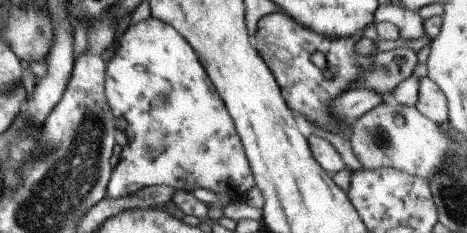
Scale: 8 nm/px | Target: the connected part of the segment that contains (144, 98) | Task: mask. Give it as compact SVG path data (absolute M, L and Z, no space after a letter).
M152 16L129 26L118 38L114 56L105 64L106 100L114 116L116 128L128 137L106 186L107 198L124 198L144 188L166 184L188 191L206 188L215 193L226 194L233 201L242 201L242 198L256 187L252 168L230 112L198 60L197 52L194 52L192 46L172 26L158 19L154 20Z

